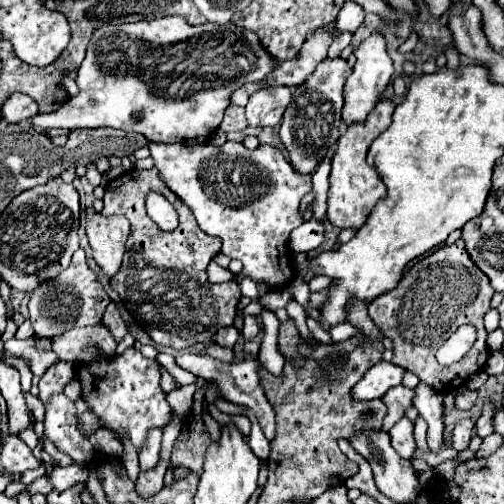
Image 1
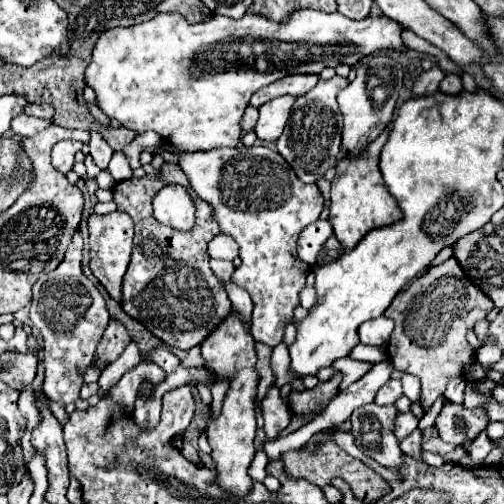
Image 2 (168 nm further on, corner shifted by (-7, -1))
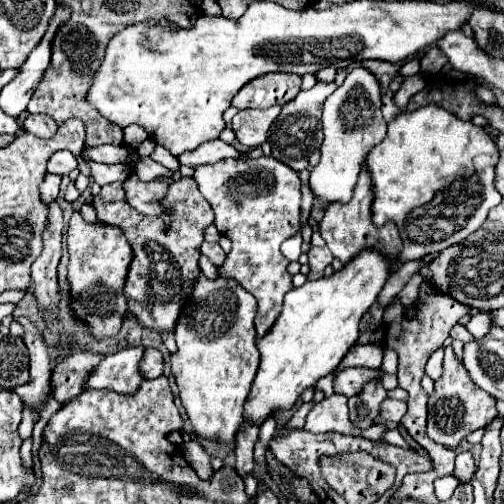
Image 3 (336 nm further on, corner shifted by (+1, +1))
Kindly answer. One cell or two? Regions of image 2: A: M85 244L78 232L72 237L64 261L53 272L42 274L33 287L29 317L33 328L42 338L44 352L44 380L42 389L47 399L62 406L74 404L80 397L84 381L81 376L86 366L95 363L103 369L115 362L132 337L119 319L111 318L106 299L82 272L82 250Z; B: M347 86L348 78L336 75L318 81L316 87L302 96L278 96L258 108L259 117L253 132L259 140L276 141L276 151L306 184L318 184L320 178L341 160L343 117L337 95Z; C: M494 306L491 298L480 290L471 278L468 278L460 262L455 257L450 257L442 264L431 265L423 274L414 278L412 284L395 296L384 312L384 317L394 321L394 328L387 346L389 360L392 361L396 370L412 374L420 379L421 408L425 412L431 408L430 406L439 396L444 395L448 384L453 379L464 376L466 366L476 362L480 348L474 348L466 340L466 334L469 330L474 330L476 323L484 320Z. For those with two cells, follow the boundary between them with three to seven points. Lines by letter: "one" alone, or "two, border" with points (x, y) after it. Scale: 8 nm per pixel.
A: two, border (111, 318), (96, 346), (94, 361)
B: two, border (295, 97), (290, 108), (289, 117), (276, 141)
C: one

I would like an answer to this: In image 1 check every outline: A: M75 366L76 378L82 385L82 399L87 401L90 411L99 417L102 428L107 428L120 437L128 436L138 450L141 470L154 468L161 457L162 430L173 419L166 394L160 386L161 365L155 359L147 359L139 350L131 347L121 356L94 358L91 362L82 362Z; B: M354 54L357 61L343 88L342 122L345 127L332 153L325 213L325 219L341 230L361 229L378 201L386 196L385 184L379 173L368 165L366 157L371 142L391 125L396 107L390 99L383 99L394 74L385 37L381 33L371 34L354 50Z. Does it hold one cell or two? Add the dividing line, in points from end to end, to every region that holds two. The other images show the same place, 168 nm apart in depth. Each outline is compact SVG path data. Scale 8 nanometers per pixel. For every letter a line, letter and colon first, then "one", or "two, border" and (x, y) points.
A: two, border (161, 430), (156, 427), (153, 428), (144, 438), (143, 445), (138, 450)
B: two, border (382, 99), (368, 113), (363, 122), (345, 126)

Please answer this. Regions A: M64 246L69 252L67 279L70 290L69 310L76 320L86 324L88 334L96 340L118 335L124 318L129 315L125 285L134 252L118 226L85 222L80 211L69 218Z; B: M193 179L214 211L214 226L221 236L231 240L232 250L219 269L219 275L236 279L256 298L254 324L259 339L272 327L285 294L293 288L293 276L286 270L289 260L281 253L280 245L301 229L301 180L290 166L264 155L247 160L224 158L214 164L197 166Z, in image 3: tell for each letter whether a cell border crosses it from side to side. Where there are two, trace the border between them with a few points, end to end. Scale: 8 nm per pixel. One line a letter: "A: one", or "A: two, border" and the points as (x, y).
A: one
B: one

